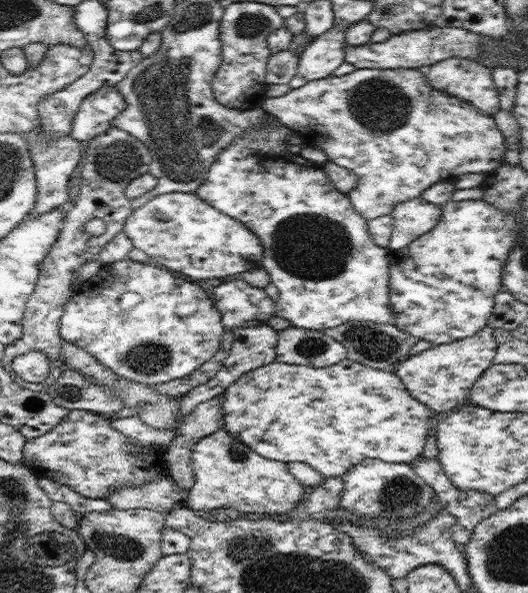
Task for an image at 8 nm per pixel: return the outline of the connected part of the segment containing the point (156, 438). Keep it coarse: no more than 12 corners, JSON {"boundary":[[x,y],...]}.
{"boundary":[[138,414],[117,418],[116,431],[144,446],[167,447],[176,429],[154,429]]}

